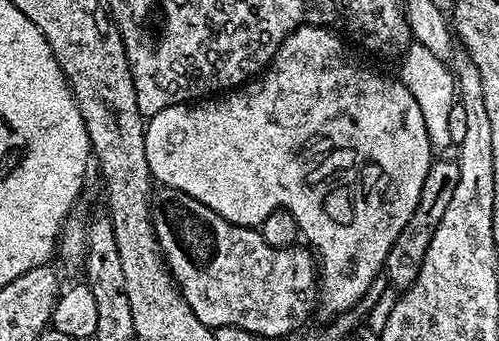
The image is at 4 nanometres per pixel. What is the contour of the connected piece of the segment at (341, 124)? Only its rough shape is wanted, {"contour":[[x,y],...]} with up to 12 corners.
{"contour":[[299,25],[144,126],[153,182],[294,217],[318,305],[381,276],[434,160],[414,96]]}

